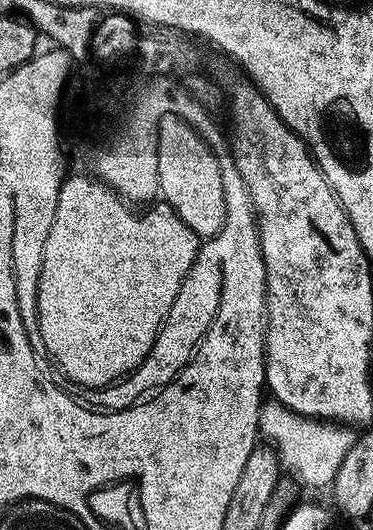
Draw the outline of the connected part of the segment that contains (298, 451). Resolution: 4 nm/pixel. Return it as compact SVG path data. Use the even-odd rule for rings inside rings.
M269 398L261 404L259 432L263 438L264 436L269 438L267 440L276 448L283 466L296 468L295 472L305 486L331 486L335 482L337 470L345 459L345 452L351 447L351 438L344 434L336 443L336 432L334 431L327 433L314 431L310 437L306 433L294 433L294 421L296 421L295 414L287 410L287 407L276 399Z

